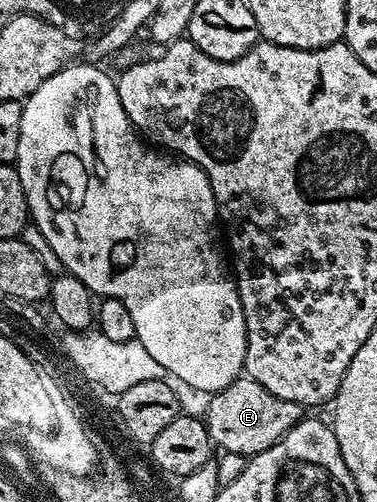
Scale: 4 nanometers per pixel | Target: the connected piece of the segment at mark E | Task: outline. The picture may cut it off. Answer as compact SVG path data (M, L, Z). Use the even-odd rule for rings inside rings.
M245 374L224 386L224 390L213 393L209 400L204 419L211 441L217 447L219 444L223 453L231 452L247 458L271 448L304 416L303 405L276 398L276 394L264 390L260 382Z

